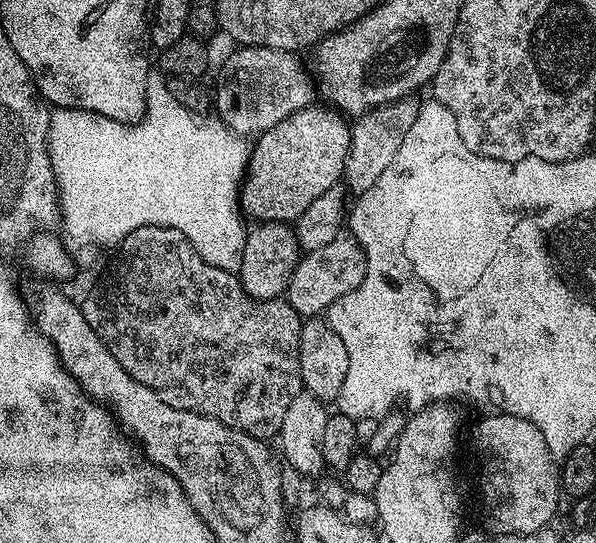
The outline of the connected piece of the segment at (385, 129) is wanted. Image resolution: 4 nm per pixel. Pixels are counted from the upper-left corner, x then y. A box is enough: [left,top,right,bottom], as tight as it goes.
[345,96,420,195]

